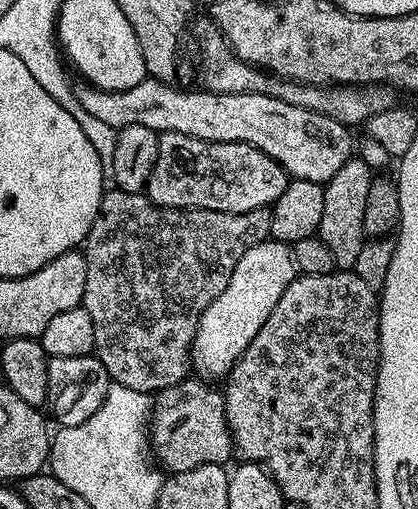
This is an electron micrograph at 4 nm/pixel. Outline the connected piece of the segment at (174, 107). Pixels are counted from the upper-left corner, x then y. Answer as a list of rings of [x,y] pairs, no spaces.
[[[146,76],[139,84],[126,90],[101,90],[92,84],[81,84],[75,93],[79,104],[83,104],[91,116],[103,120],[103,124],[111,124],[115,131],[131,128],[131,124],[143,124],[143,128],[156,130],[158,135],[179,132],[208,142],[251,144],[251,148],[267,152],[267,156],[281,165],[290,179],[327,183],[339,168],[343,168],[343,164],[354,157],[355,138],[353,142],[349,135],[352,134],[350,127],[326,114],[287,104],[270,94],[228,94],[204,88],[178,88],[178,85]]]

